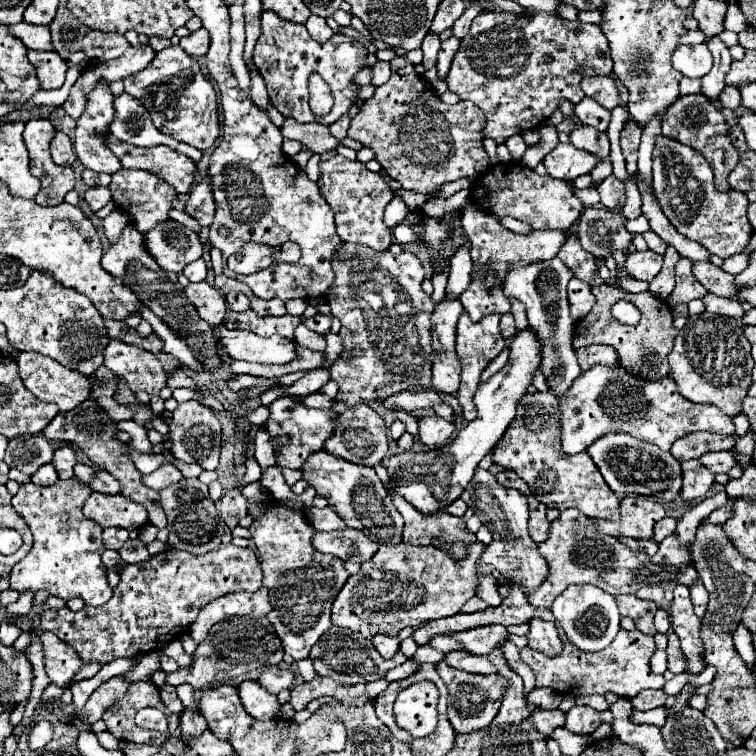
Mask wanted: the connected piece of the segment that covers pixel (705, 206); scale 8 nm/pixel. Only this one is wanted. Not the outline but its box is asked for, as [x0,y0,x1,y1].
[653,137,753,259]

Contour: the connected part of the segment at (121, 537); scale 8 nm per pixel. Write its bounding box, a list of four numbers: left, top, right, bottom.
[103,527,129,549]

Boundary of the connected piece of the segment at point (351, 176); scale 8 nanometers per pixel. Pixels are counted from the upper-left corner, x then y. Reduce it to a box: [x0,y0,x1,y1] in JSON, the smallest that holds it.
[319,155,393,251]

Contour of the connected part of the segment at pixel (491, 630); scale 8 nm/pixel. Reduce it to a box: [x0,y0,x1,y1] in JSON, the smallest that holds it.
[449,625,509,655]

